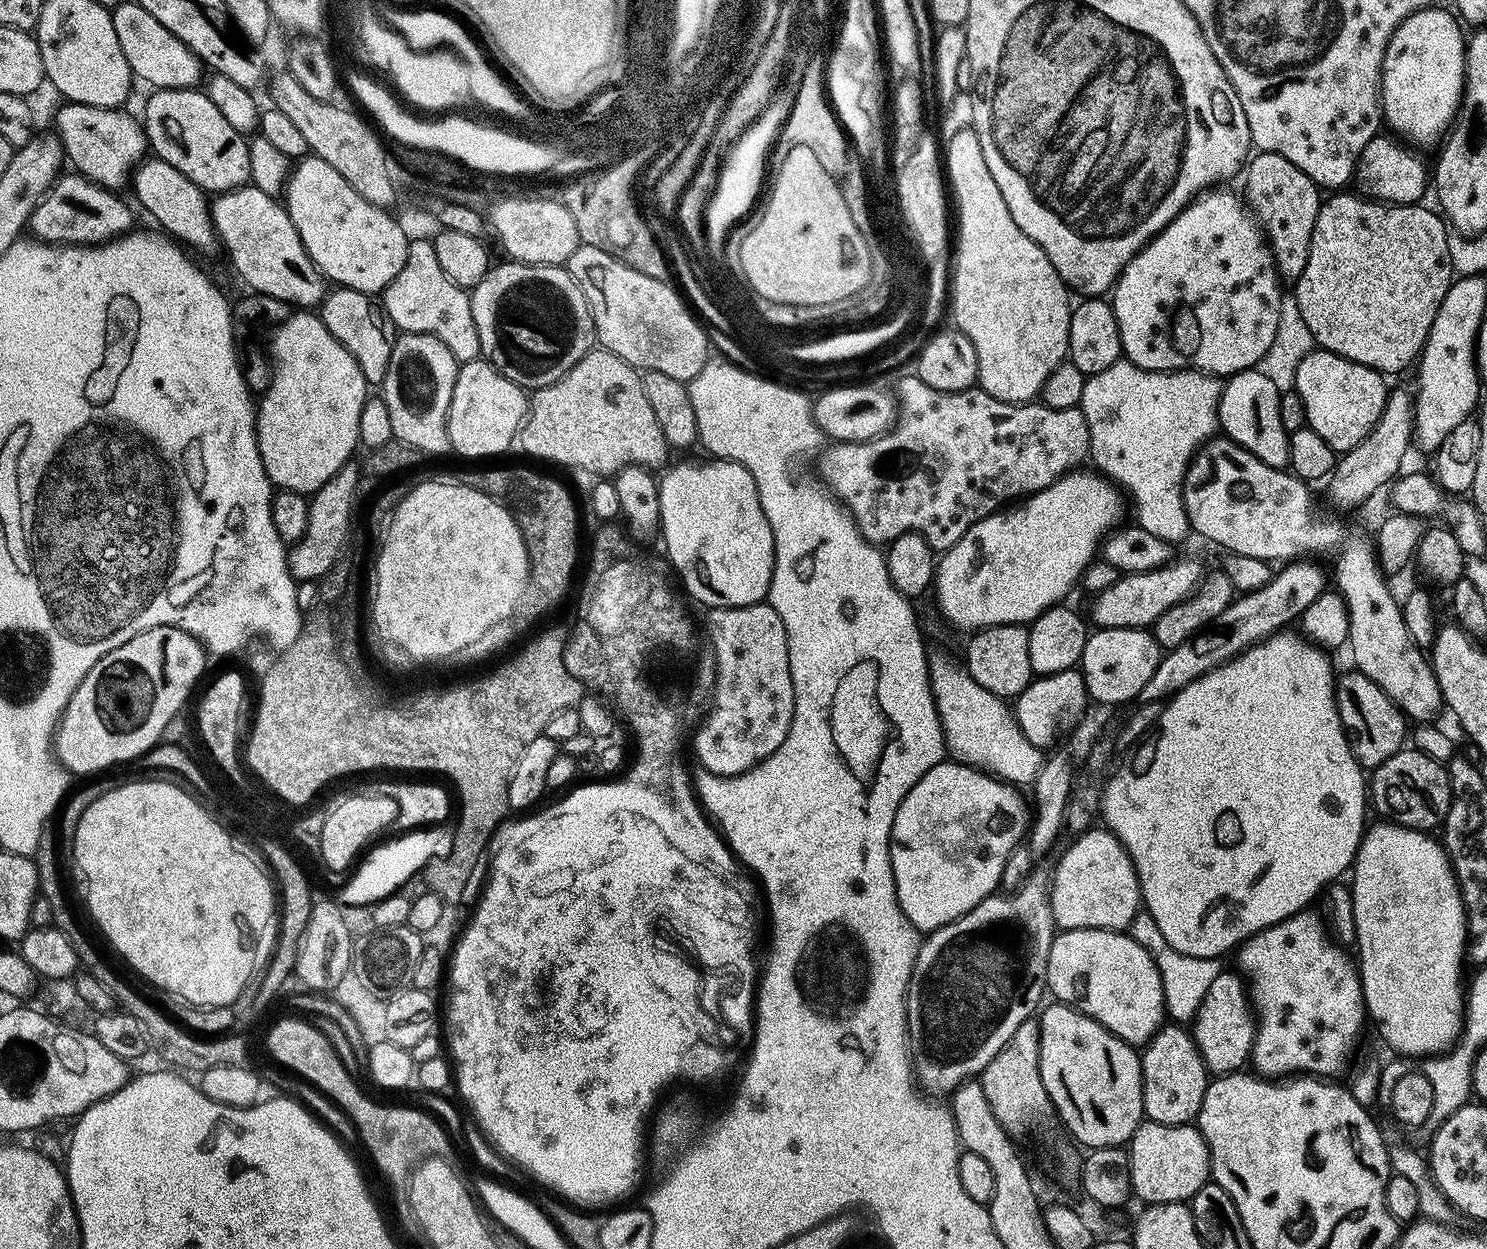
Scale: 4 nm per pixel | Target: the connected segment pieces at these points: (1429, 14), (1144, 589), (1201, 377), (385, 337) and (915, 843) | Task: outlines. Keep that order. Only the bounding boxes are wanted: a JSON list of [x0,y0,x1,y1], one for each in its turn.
[[1380,6,1466,150],[1091,559,1206,629],[1078,358,1221,542],[318,286,398,385],[888,762,1021,934]]

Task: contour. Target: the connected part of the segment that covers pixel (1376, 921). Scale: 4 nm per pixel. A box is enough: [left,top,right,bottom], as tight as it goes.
[1350,822,1468,1058]

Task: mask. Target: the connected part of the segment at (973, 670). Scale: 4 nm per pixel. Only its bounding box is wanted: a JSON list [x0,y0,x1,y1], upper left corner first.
[962,624,1034,698]

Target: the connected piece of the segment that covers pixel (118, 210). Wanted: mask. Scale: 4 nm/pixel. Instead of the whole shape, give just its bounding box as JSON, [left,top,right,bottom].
[29,173,134,245]

